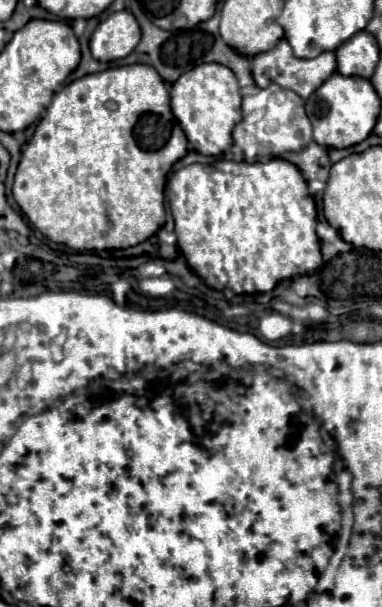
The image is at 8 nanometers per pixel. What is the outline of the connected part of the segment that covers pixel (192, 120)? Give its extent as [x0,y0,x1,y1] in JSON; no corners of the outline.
[170,63,241,157]

